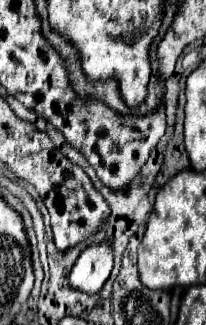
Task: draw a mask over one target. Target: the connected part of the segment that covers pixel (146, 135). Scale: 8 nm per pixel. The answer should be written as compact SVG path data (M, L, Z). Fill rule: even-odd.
M96 102L96 174L108 188L124 188L144 166L150 150L164 134L164 110L158 108L150 116L118 116L104 102Z

